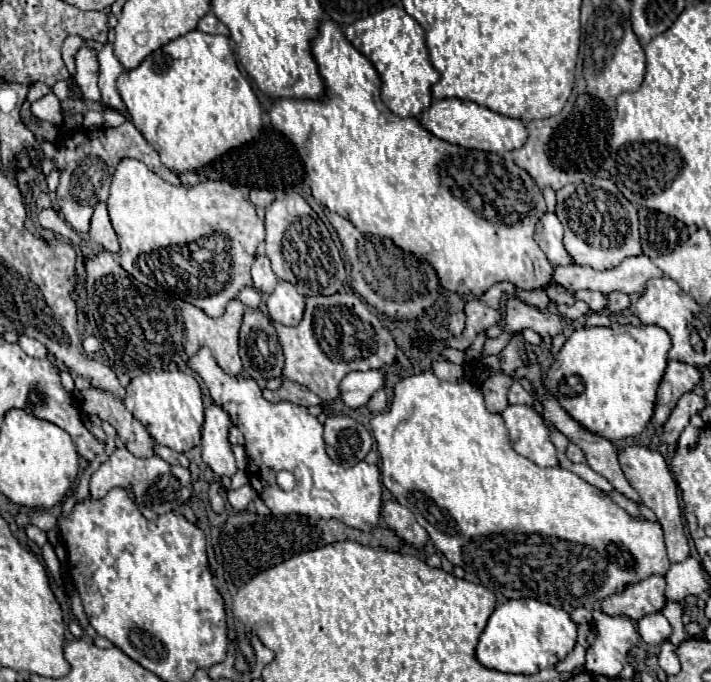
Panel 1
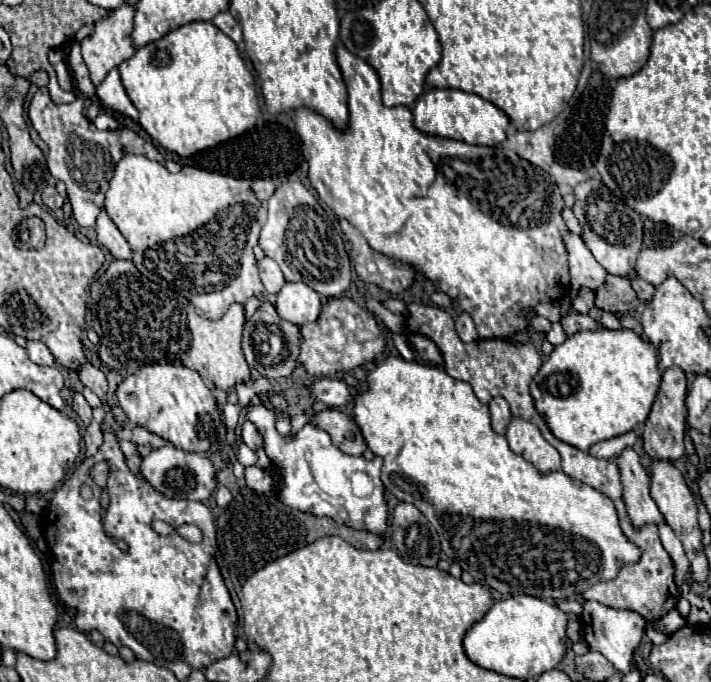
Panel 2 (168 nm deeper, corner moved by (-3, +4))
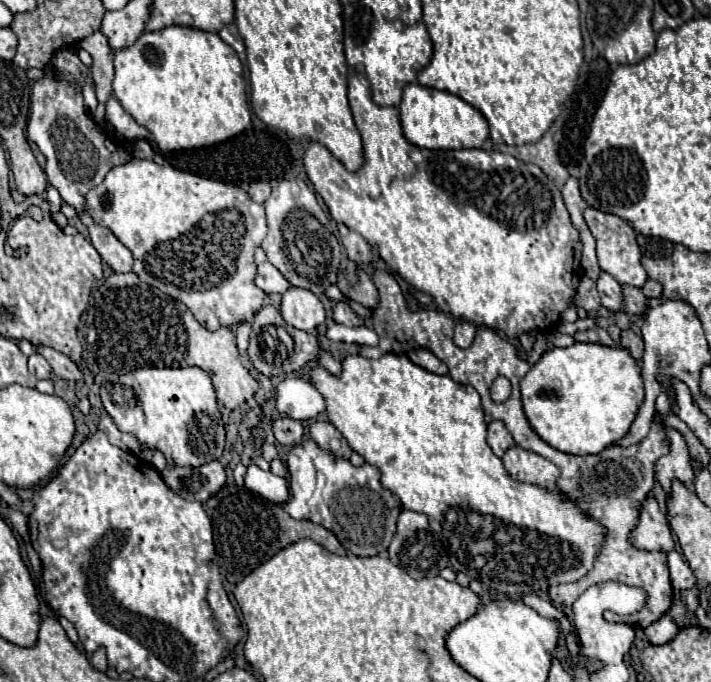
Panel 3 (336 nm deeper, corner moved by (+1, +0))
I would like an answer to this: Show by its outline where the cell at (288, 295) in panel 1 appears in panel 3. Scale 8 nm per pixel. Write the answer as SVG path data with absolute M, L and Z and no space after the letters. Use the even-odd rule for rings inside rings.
M289 288L283 294L279 310L289 326L305 332L313 332L319 324L325 322L323 304L311 290Z

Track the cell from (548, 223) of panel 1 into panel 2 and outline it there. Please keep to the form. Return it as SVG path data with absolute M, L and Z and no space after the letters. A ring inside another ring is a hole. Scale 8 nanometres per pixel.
M569 232L565 234L565 242L569 242L569 268L571 268L571 286L581 284L587 288L599 288L605 284L607 270L593 258L591 250L585 242Z

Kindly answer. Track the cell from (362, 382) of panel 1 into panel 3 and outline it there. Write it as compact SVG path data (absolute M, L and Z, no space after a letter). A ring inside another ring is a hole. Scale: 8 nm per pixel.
M285 378L277 386L277 410L293 420L311 420L325 412L325 398L303 378Z

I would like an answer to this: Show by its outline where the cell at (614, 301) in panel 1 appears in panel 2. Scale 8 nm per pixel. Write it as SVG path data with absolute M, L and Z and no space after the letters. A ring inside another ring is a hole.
M635 278L635 280L631 280L631 286L637 290L639 300L643 300L643 302L649 302L649 300L653 298L653 294L655 294L655 286L649 284L649 282L645 282L643 278Z

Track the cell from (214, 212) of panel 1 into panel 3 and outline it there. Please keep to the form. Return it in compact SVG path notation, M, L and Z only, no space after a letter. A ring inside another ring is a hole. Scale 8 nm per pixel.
M131 160L115 166L103 184L87 194L87 206L93 220L109 228L131 250L135 258L133 272L149 286L183 302L205 328L215 330L243 320L251 322L253 314L263 306L265 292L255 286L257 266L253 254L267 234L265 210L253 202L243 188L189 174L173 166L159 166L151 160Z

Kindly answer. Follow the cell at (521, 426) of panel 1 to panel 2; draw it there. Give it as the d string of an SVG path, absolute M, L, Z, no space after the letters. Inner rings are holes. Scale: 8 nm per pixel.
M513 418L505 438L509 442L509 448L531 462L541 474L561 470L561 456L553 446L549 446L549 442L545 442L537 426L533 426L531 422Z

